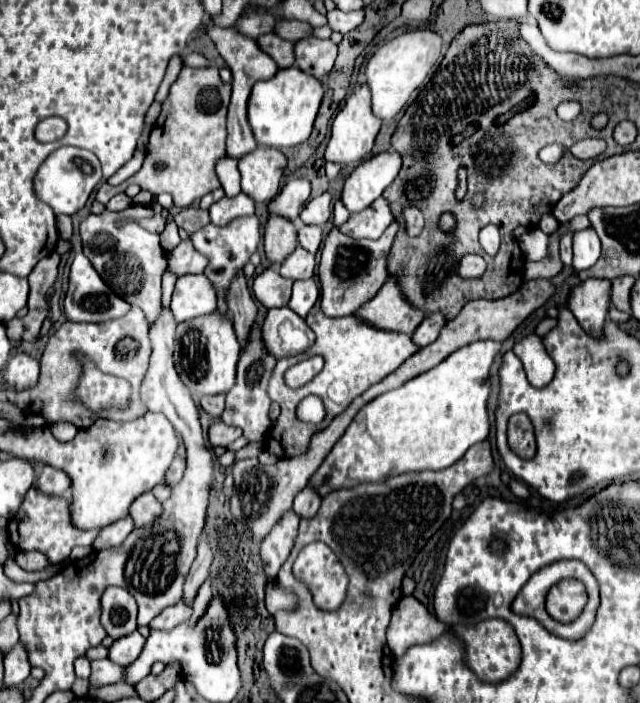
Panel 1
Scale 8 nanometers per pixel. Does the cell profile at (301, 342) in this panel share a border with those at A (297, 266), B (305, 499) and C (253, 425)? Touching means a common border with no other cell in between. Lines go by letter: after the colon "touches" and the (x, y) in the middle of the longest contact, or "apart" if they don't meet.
A: apart
B: apart
C: touches (263, 340)

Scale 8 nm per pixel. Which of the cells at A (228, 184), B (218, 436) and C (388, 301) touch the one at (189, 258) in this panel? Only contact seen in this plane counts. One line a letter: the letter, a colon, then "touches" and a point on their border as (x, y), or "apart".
A: apart
B: apart
C: apart

